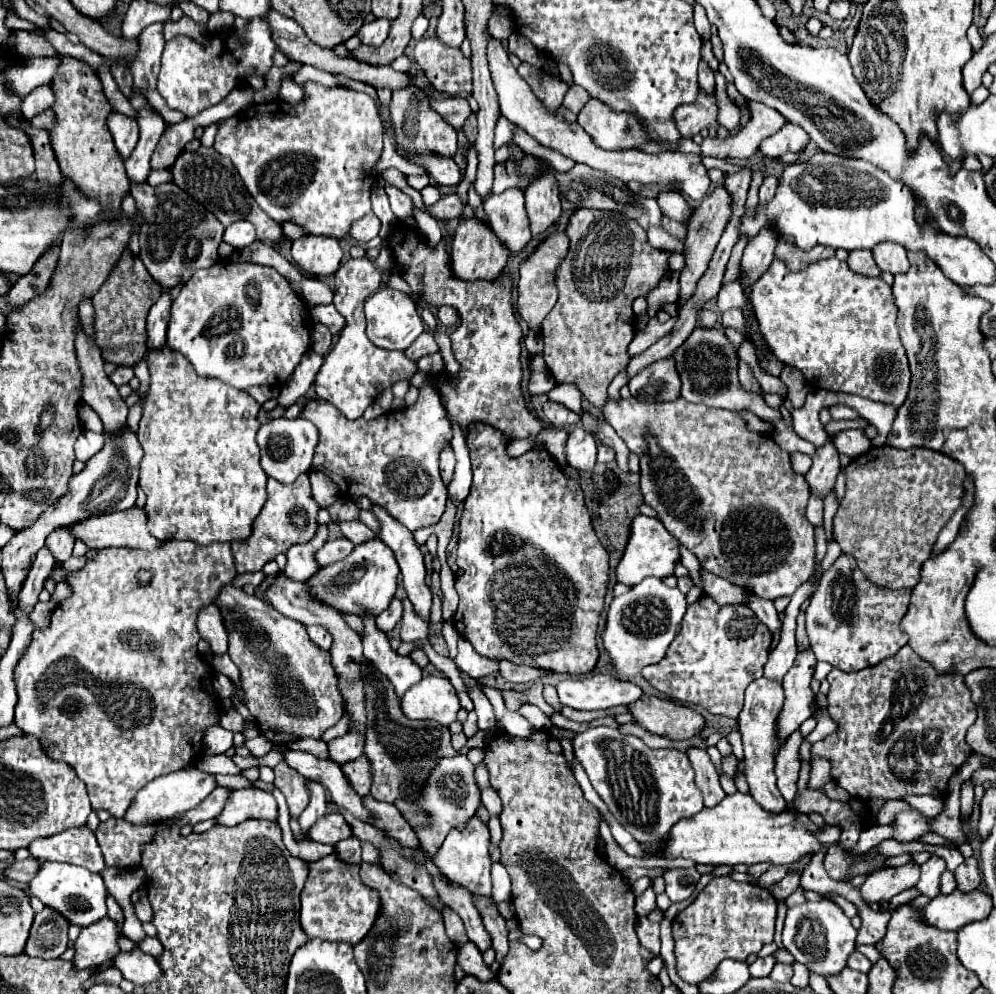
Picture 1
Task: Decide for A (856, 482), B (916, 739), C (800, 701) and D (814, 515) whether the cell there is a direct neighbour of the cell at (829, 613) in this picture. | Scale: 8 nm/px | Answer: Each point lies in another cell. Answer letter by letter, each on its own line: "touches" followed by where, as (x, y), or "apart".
A: touches (870, 579)
B: touches (869, 665)
C: touches (813, 652)
D: apart

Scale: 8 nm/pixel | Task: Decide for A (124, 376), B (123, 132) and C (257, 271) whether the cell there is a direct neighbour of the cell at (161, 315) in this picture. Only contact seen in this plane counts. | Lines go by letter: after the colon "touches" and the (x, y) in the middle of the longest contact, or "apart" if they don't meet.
A: apart
B: apart
C: touches (168, 321)

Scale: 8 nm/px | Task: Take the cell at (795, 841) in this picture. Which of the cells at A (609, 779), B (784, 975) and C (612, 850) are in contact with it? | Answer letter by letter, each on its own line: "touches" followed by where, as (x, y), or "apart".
A: touches (679, 821)
B: apart
C: touches (673, 859)

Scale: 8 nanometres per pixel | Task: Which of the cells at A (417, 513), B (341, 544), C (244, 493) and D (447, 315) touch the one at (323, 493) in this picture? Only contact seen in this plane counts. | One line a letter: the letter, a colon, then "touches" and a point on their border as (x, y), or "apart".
A: touches (330, 479)
B: apart
C: apart
D: apart

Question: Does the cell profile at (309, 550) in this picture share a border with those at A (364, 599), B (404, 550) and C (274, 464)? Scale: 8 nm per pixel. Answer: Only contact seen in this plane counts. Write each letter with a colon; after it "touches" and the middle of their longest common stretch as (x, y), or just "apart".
A: touches (313, 576)
B: apart
C: apart

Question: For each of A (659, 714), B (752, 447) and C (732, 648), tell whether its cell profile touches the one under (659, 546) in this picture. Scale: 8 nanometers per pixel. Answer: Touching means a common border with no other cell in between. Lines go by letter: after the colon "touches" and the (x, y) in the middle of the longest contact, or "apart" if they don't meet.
A: apart
B: touches (667, 530)
C: apart

